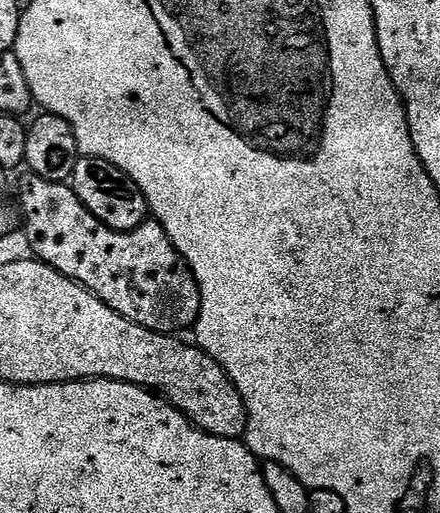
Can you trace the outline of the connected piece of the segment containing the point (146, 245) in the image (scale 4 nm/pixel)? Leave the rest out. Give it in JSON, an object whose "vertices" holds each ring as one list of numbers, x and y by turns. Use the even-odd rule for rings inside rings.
{"vertices":[[33,176,27,177,27,182,22,186,22,210,20,206,20,218,26,221,26,238,30,241,30,246,33,257,35,259,47,262,52,269,58,270,66,278,72,278,79,282,81,286,91,290,98,299,104,304,108,304,108,308,112,308,116,312,120,312,120,316,124,316,128,320,132,320,136,324,140,324,149,330,155,330,158,334,168,334,171,336,177,335,178,330,189,331,194,323,198,320,198,313,200,312,200,292,198,291,198,281,194,278,194,274,190,271,186,261,182,259,176,247,172,244,172,240,164,232,162,225,153,220,147,220,144,224,140,224,140,228,129,230,127,234,119,230,110,230,101,222,96,220,96,216,92,216,92,212,88,212,88,208,84,208,84,204,76,196,73,186,64,182,49,182,43,178,36,178]]}

